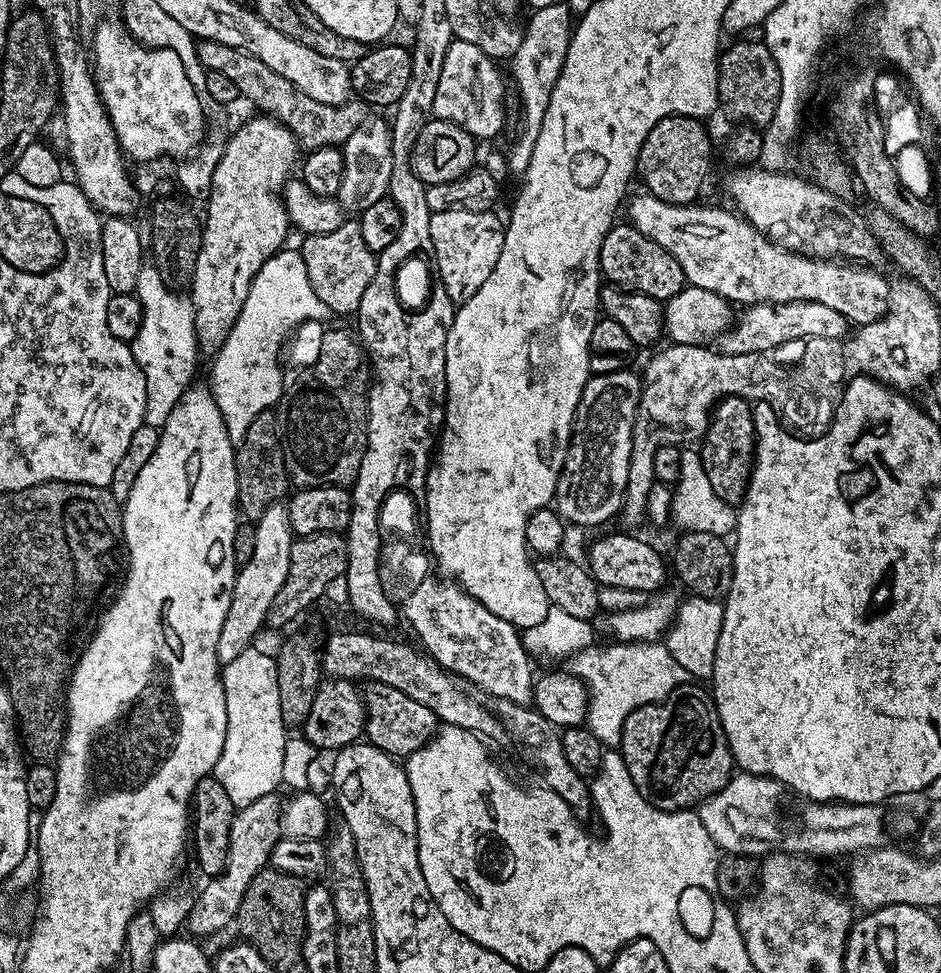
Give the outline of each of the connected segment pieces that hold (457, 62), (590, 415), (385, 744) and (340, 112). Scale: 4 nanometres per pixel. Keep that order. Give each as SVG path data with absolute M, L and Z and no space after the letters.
M453 39L450 50L446 50L446 62L442 62L442 78L438 78L438 94L434 94L433 117L462 126L462 130L476 137L477 141L494 139L504 128L504 80L496 68L499 68L497 61L482 54L478 46Z
M632 370L589 375L574 414L566 462L558 478L554 501L556 512L569 525L596 528L611 516L613 519L622 508L641 387L641 377Z
M367 681L363 685L364 698L364 736L373 748L382 749L389 756L406 758L416 753L438 731L436 715L426 706L414 702L414 698L402 694L402 690L394 690L394 686L386 686L382 682Z
M201 40L196 45L196 52L204 69L230 78L230 82L234 82L234 86L238 86L241 97L245 101L248 99L256 107L257 113L271 116L273 120L286 126L286 130L290 130L290 134L294 136L301 149L343 146L346 138L350 138L350 134L354 134L354 130L358 130L358 126L366 118L366 108L363 103L314 102L314 98L306 98L306 94L302 94L302 90L298 90L298 86L294 86L294 82L286 82L286 78L282 78L282 74L270 70L270 66L266 66L266 62L258 62L258 58L254 58L234 46L222 46L222 42Z

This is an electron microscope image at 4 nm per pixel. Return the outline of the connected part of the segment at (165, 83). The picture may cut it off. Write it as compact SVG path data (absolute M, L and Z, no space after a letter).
M116 18L103 19L90 38L90 64L94 69L96 90L100 93L100 101L104 104L108 123L112 126L112 133L116 135L121 153L130 158L133 156L136 160L156 160L159 156L187 157L195 153L205 143L205 101L201 93L196 92L191 85L178 54L174 50L148 48L140 44Z

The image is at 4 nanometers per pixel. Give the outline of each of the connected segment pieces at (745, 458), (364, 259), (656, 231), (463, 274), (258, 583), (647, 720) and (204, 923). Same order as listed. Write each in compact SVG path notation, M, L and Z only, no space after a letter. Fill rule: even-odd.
M726 396L716 403L710 413L706 439L699 445L698 451L702 466L708 469L710 486L722 502L733 506L744 499L748 488L748 476L752 473L752 462L756 455L756 431L752 421L753 409L748 408L749 401L741 396Z
M348 218L338 230L330 230L330 234L321 236L304 236L304 245L298 248L300 257L306 262L306 274L310 274L310 286L314 286L314 294L322 298L329 313L348 312L354 314L362 302L362 294L366 294L366 286L370 286L370 278L376 273L377 253L362 242L362 230L355 219Z
M651 194L643 195L636 197L633 195L627 201L626 209L628 208L629 216L627 219L632 227L646 234L650 242L658 242L662 250L670 250L670 254L674 254L678 266L682 266L685 281L693 288L710 290L736 306L822 302L822 306L830 306L830 310L838 310L838 314L842 314L856 326L867 326L870 322L880 320L888 311L889 281L883 280L872 268L855 268L856 264L852 262L835 264L832 260L822 260L826 258L817 258L812 254L788 251L768 240L742 215L732 210L727 212L724 208L707 208L704 202L671 204L662 202Z
M451 208L432 213L430 238L434 242L436 269L453 305L465 304L470 298L474 298L474 294L478 294L482 282L490 278L494 262L498 262L498 254L502 254L506 224L496 215L495 211L475 212L465 208Z
M283 503L270 506L260 520L255 521L254 554L250 562L239 565L236 581L232 587L230 610L226 614L226 622L222 622L222 632L218 634L218 658L221 665L233 662L242 651L253 647L260 627L265 627L268 611L278 598L278 590L282 590L282 582L286 582L290 570L290 546L294 533L290 526L287 507Z
M699 683L678 686L666 698L634 710L622 726L618 751L626 762L626 770L630 770L630 778L634 778L634 786L638 786L642 798L656 809L679 812L698 806L722 790L722 786L726 786L734 775L732 751L722 730L716 702L707 687L699 688L696 684Z
M273 794L258 798L258 802L250 802L250 806L239 809L230 826L230 844L226 854L225 866L218 875L207 881L201 892L195 893L193 909L190 910L186 923L187 931L193 937L207 938L221 933L224 927L235 921L242 894L246 894L246 886L250 884L261 868L269 863L272 848L277 840L281 839L280 810L282 800L279 795ZM201 936L201 937L200 937Z

